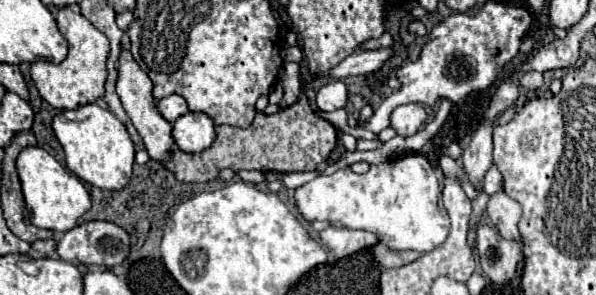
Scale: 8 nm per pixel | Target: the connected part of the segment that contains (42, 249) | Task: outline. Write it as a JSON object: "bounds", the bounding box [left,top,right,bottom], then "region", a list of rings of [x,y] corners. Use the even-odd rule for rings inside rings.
{"bounds":[28,239,56,259],"region":[[[48,239],[48,241],[34,241],[30,251],[28,251],[28,257],[30,259],[40,259],[40,257],[52,257],[56,251],[56,241],[54,239]]]}

